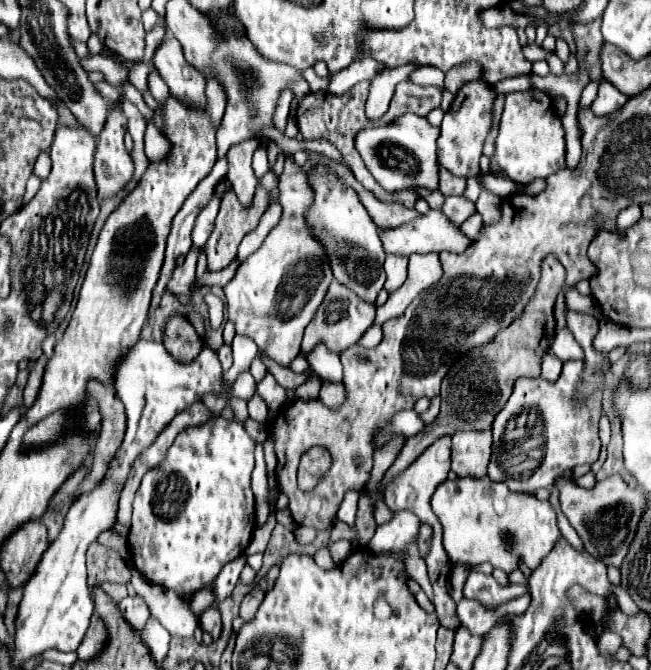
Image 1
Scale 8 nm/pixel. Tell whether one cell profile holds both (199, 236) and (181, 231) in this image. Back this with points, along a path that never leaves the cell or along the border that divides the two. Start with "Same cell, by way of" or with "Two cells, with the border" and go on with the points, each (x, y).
Two cells, with the border (193, 245), (192, 232), (196, 218), (203, 211), (203, 207), (211, 199), (212, 194), (215, 193)

